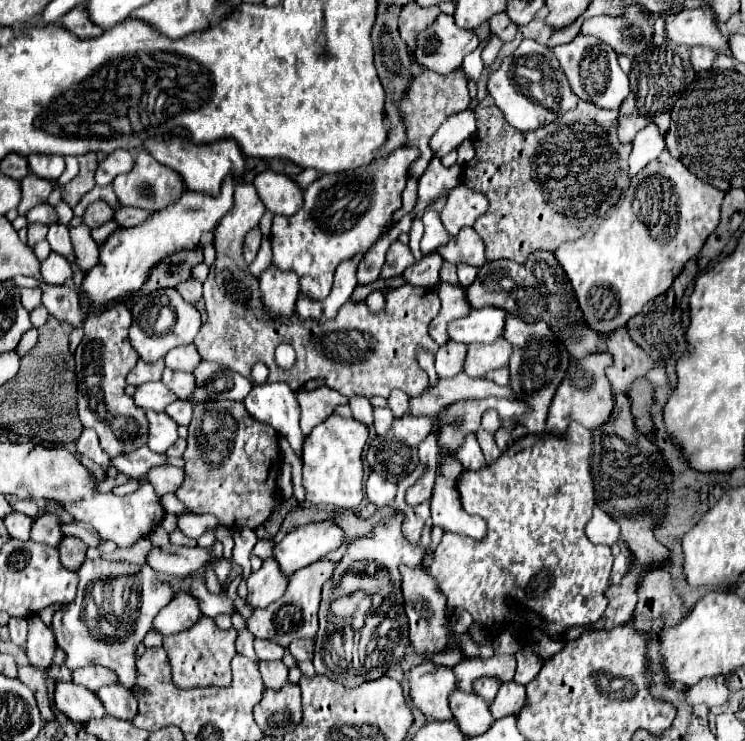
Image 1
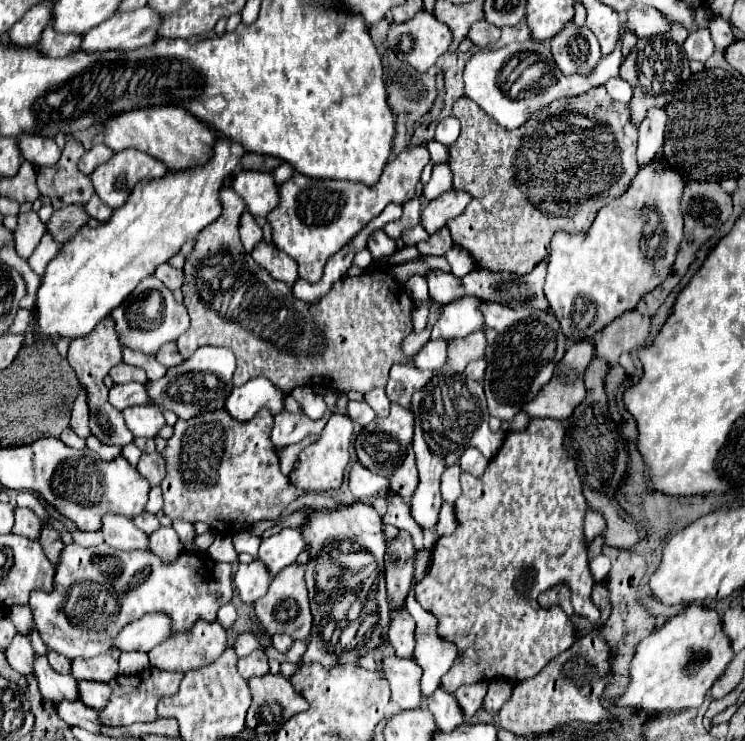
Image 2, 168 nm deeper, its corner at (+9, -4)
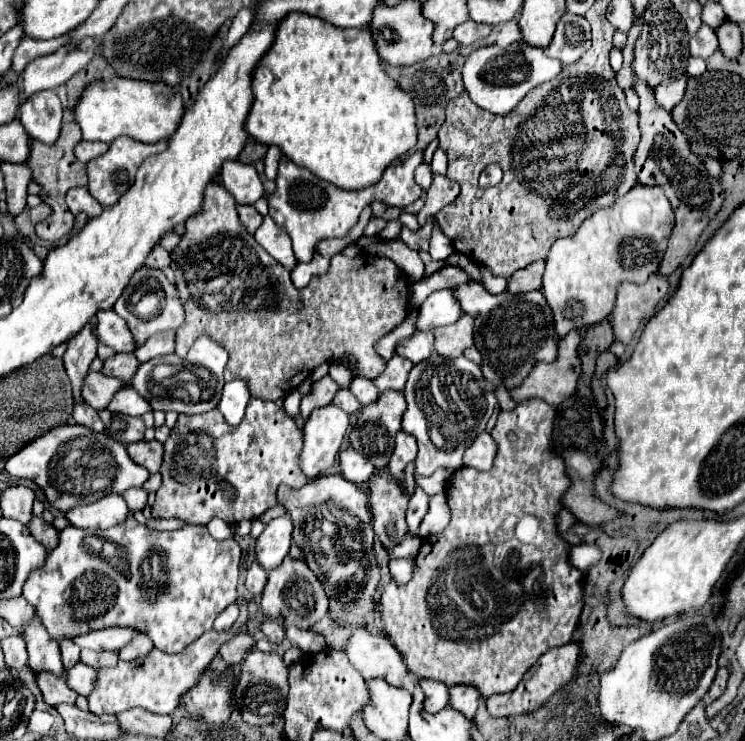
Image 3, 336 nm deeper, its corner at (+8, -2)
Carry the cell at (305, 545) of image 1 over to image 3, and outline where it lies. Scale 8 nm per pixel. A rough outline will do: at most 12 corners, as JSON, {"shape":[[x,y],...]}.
{"shape":[[273,519],[257,537],[257,561],[275,569],[291,547],[293,521]]}

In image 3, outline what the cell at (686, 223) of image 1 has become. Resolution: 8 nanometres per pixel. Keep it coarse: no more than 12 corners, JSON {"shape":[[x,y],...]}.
{"shape":[[637,183],[557,239],[541,293],[559,337],[659,269],[675,215]]}

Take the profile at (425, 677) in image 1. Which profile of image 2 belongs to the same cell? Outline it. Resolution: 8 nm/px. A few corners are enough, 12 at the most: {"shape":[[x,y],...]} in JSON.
{"shape":[[414,659],[380,661],[392,701],[400,709],[422,703],[422,669]]}

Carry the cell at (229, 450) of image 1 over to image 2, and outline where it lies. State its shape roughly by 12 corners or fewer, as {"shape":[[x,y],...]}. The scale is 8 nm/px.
{"shape":[[270,411],[178,419],[162,511],[224,535],[276,521],[302,491]]}

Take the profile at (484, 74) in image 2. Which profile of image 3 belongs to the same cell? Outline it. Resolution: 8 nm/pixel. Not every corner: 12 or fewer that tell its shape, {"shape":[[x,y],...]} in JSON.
{"shape":[[523,41],[467,57],[473,103],[507,115],[561,63]]}

